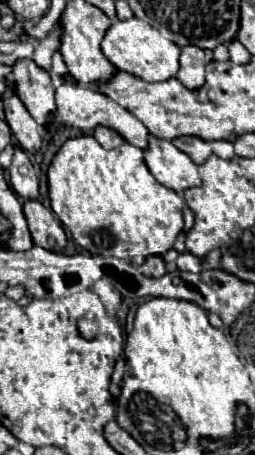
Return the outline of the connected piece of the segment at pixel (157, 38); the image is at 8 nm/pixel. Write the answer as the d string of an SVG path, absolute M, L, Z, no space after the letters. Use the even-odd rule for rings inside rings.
M131 17L127 21L117 21L107 31L105 41L103 41L103 53L107 55L107 59L117 69L133 73L133 75L137 75L137 77L141 77L143 81L149 81L149 83L167 81L167 79L175 77L177 71L179 71L181 49L173 41L163 37L157 29L153 29L153 25L149 25L147 21L141 21L137 17Z

